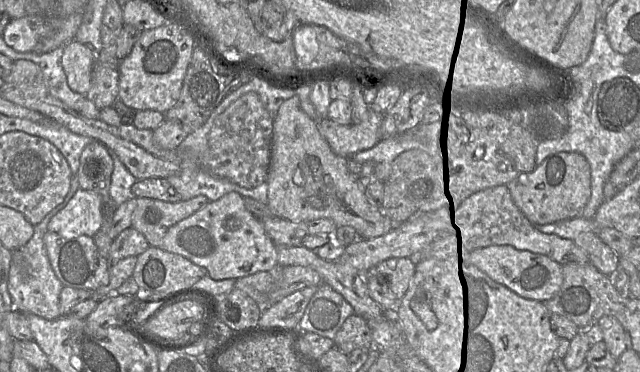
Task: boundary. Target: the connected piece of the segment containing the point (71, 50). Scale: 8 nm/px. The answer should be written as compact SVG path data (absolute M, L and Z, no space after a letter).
M76 40L64 46L61 65L70 89L86 95L91 88L92 72L97 60L94 53Z

